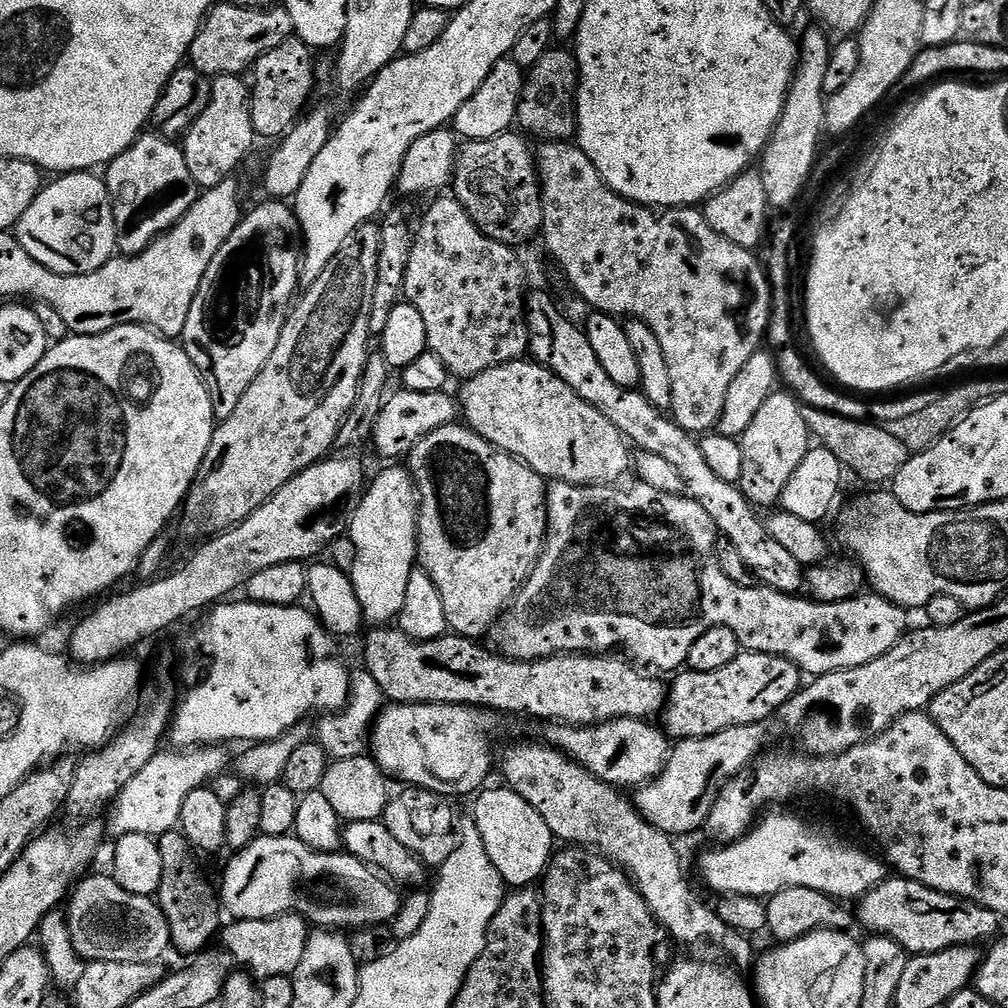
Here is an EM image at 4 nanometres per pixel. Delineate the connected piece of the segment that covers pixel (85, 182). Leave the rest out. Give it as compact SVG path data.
M92 170L65 172L45 183L30 210L16 223L14 235L42 266L58 274L90 274L116 252L116 227L107 183Z

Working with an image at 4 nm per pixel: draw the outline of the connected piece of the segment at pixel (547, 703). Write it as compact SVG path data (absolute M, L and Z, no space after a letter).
M396 626L372 628L369 633L364 640L363 667L378 682L385 701L394 704L467 704L497 714L513 712L543 722L583 726L622 718L648 720L666 703L666 684L643 676L635 663L620 654L561 654L541 660L510 660L467 636L445 634L437 640L412 640Z

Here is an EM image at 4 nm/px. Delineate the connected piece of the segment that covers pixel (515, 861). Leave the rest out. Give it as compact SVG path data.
M485 787L475 797L474 823L478 834L482 834L486 854L490 862L494 862L494 870L498 870L505 885L513 889L527 888L535 885L548 871L548 862L554 855L554 837L550 826L542 822L542 814L538 814L538 810L534 810L526 798L518 795L513 788L499 787Z

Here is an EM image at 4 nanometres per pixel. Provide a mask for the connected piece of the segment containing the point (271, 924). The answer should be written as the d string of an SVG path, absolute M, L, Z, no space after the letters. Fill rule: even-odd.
M289 914L269 920L237 920L223 929L222 940L239 967L257 981L263 982L279 976L291 977L306 954L310 925L303 916ZM228 928L228 929L227 929Z

